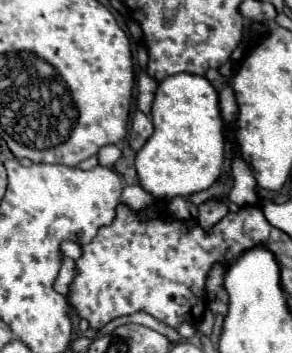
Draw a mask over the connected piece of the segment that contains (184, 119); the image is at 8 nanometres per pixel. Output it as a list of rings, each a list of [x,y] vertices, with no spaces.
[[[176,73],[176,75],[166,77],[164,81],[160,81],[154,103],[152,103],[154,133],[136,155],[138,181],[144,191],[148,191],[160,199],[172,199],[176,195],[188,197],[188,195],[192,195],[196,191],[204,191],[216,183],[216,179],[222,171],[222,163],[224,163],[224,121],[220,115],[218,101],[220,101],[218,91],[202,75]]]

